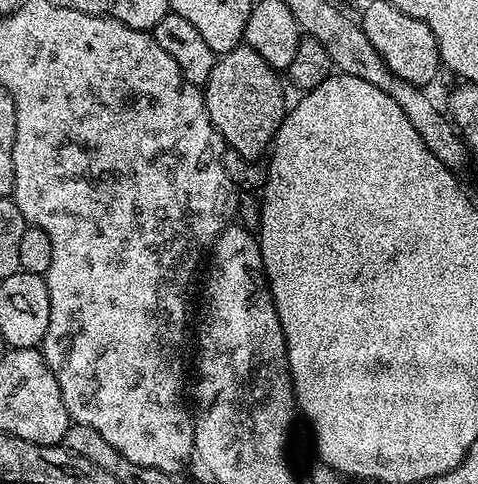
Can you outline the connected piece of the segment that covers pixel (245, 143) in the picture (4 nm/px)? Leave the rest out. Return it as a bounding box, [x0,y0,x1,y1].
[202,45,289,160]

